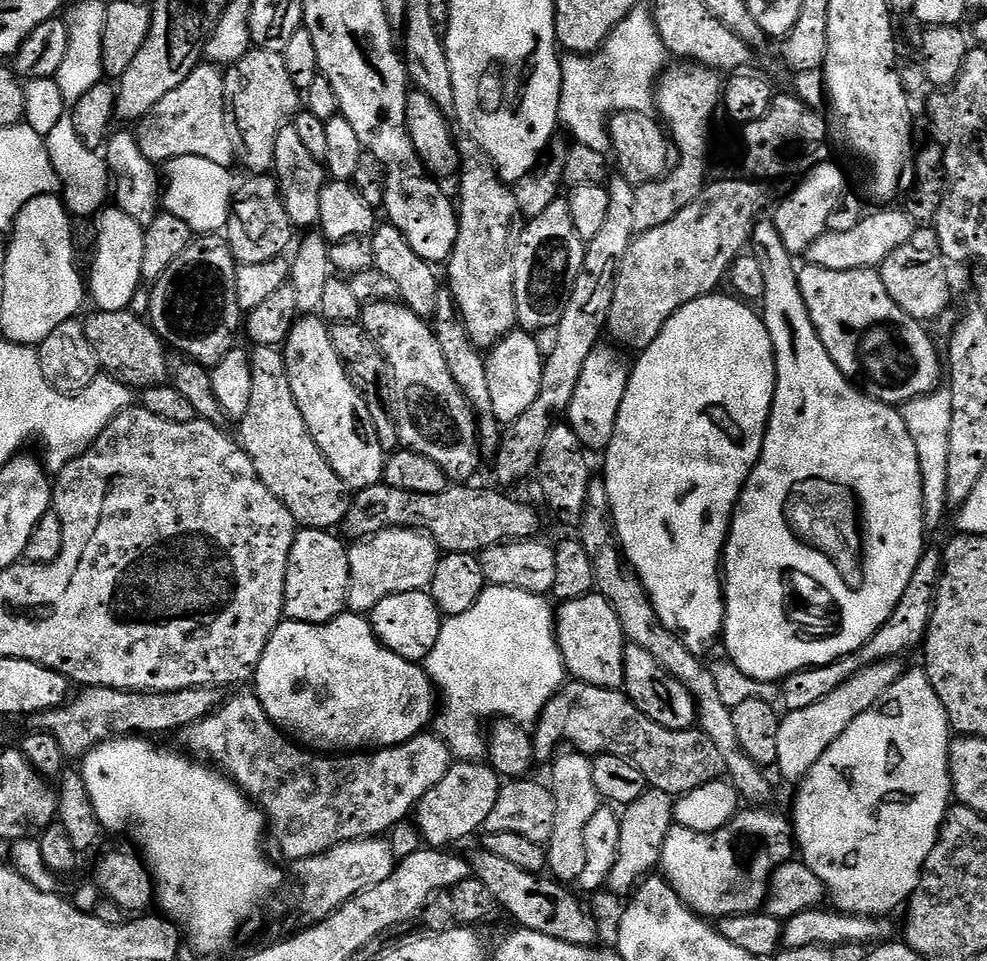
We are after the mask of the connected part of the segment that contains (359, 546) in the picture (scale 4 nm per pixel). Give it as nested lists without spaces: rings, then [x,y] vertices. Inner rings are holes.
[[[391,528],[353,543],[348,548],[350,586],[348,608],[356,614],[368,614],[382,598],[399,592],[418,592],[427,589],[434,578],[442,553],[431,535],[414,528]]]

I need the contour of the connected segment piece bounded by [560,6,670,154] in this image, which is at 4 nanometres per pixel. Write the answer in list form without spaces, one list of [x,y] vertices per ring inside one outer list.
[[[632,8],[626,18],[614,26],[597,52],[591,52],[588,56],[561,55],[560,124],[568,127],[575,143],[590,146],[590,150],[611,153],[609,120],[618,112],[651,113],[656,102],[657,83],[669,64],[670,54],[656,29],[652,8]]]

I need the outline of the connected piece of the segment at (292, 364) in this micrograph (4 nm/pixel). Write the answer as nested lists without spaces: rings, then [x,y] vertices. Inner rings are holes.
[[[301,315],[290,330],[282,351],[290,390],[294,390],[294,402],[298,402],[298,410],[302,410],[310,434],[314,442],[318,442],[334,474],[338,474],[352,490],[381,483],[386,453],[378,438],[368,401],[334,348],[331,327],[319,315]]]

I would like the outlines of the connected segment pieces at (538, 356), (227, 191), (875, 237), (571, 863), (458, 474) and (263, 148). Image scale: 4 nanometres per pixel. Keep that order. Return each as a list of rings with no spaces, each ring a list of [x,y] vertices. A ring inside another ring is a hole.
[[[523,330],[504,336],[486,356],[486,378],[489,379],[491,409],[496,420],[507,426],[521,417],[537,400],[544,373],[544,352],[531,333]]]
[[[187,156],[169,160],[166,171],[168,182],[166,178],[162,204],[167,212],[182,218],[196,234],[220,234],[229,227],[234,199],[233,173],[229,169],[218,166],[218,162],[206,162],[206,158]]]
[[[892,206],[885,212],[876,212],[873,216],[865,215],[850,230],[831,230],[823,232],[806,253],[807,263],[822,266],[822,270],[862,270],[863,268],[879,269],[880,263],[894,250],[913,243],[917,221],[908,215],[907,211],[895,212]]]
[[[575,750],[557,751],[551,761],[552,784],[550,791],[554,798],[554,830],[546,845],[548,868],[559,883],[572,886],[579,881],[586,864],[585,837],[590,818],[602,807],[598,786],[594,786],[594,766],[583,752]]]
[[[396,300],[363,305],[362,323],[370,338],[374,338],[382,350],[390,369],[390,407],[392,418],[396,421],[396,432],[400,435],[400,444],[407,451],[430,458],[430,462],[438,462],[449,481],[471,481],[468,479],[479,470],[482,461],[478,417],[458,382],[454,382],[450,366],[446,366],[446,357],[442,355],[442,346],[438,346],[433,325],[425,317],[414,314],[414,310],[410,310],[407,304]]]
[[[256,48],[224,72],[224,109],[226,130],[234,142],[236,160],[244,163],[249,173],[268,174],[273,171],[274,142],[278,134],[302,108],[302,92],[290,82],[283,55]]]

